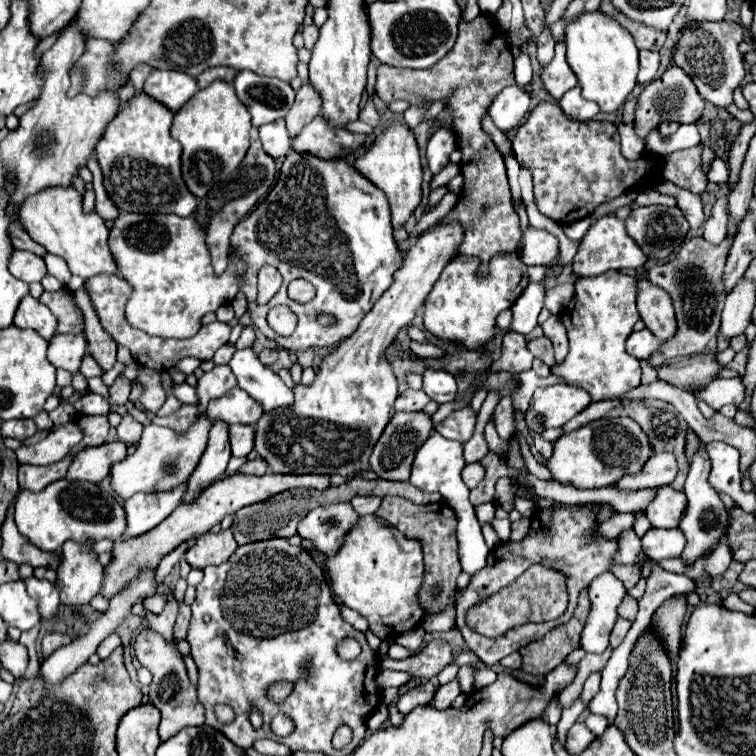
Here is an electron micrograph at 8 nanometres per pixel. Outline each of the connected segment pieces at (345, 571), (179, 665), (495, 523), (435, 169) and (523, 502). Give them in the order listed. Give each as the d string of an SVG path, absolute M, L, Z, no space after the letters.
M376 514L362 516L346 532L342 548L334 556L324 556L326 572L340 602L364 616L368 628L378 638L392 638L420 626L424 610L416 602L422 582L422 544L410 540Z
M142 630L134 644L136 658L142 666L146 666L152 672L152 684L150 684L150 702L162 712L160 720L160 738L168 740L174 734L178 734L182 728L188 726L202 726L204 724L204 708L198 702L196 688L190 684L184 660L176 648L176 644L168 644L162 636L158 636L152 630Z
M494 518L494 520L490 522L490 526L492 526L494 532L498 534L500 542L502 542L502 540L510 540L510 520L508 520L508 518L506 518L506 520Z
M440 128L428 142L428 150L426 150L426 158L428 158L428 166L432 170L432 174L438 174L442 168L446 168L446 164L450 162L450 154L456 150L454 144L454 134L446 128Z
M515 497L514 508L524 517L532 517L534 513L534 504L531 500Z

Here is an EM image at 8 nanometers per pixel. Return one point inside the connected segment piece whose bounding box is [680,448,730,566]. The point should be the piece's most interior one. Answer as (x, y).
(704, 524)

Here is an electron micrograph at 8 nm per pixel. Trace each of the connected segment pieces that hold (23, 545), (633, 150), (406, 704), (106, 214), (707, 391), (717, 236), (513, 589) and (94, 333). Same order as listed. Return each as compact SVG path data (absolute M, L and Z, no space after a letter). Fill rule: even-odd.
M12 506L2 526L2 556L16 564L30 564L32 568L42 566L42 568L56 570L60 564L60 556L56 552L44 552L18 534L16 524L14 524Z
M621 122L615 124L620 132L621 153L628 160L637 160L645 152L644 142L637 136L633 123L623 124Z
M422 682L422 684L410 688L406 694L402 694L398 698L398 704L396 706L398 706L398 710L402 714L408 714L412 708L422 706L422 704L428 704L432 700L434 692L436 692L436 688L430 682Z
M94 154L88 161L87 168L92 172L92 186L95 190L95 210L105 220L115 220L119 215L118 208L103 187L103 176Z
M720 378L710 382L708 386L702 386L696 396L714 410L720 410L726 404L740 406L742 400L746 398L746 386L742 384L740 378L730 378L730 380Z
M728 192L716 200L716 204L714 204L714 208L712 208L712 214L710 214L710 218L706 220L706 224L704 224L704 234L702 234L702 238L708 240L710 244L720 244L720 242L726 238L726 220L728 220L728 216L726 216L726 212L724 212L724 202L726 202L726 198L728 198Z
M534 564L534 568L528 568L518 580L514 580L510 586L502 588L500 592L492 594L486 598L482 604L474 606L468 610L466 620L472 630L496 638L502 636L506 630L524 624L524 622L546 622L562 616L568 604L568 594L566 594L565 577L553 568ZM556 575L561 578L556 578Z
M84 288L76 290L74 292L78 304L80 304L80 310L84 312L84 318L86 318L86 330L84 330L84 336L88 340L88 352L92 354L92 358L100 364L100 368L104 372L112 370L112 366L116 364L117 360L117 348L116 342L102 330L98 318L96 318L96 312L92 310L92 304L90 304L90 298L86 294Z

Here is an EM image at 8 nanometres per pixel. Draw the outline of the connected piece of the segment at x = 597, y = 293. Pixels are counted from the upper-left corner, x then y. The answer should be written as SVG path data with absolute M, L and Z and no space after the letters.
M610 270L596 278L578 278L574 286L576 294L570 300L566 312L560 316L560 322L566 326L568 332L570 352L562 364L552 366L552 374L560 376L566 384L584 388L592 396L592 400L622 398L626 392L630 392L630 388L636 388L640 384L640 374L642 374L640 360L626 352L626 338L632 334L632 328L640 318L636 310L636 278L620 270Z

